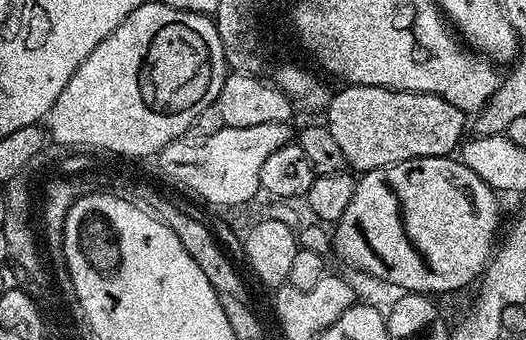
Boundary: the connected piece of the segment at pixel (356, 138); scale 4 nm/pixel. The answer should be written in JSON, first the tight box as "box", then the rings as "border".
{"box":[326,85,466,173],"border":[[[355,85],[341,86],[341,91],[331,96],[326,108],[326,126],[342,148],[345,164],[353,172],[363,173],[379,167],[388,167],[392,163],[401,163],[422,157],[451,156],[458,144],[465,138],[464,119],[466,112],[450,105],[437,95],[418,93],[417,91],[391,91],[385,87],[358,87]]]}

